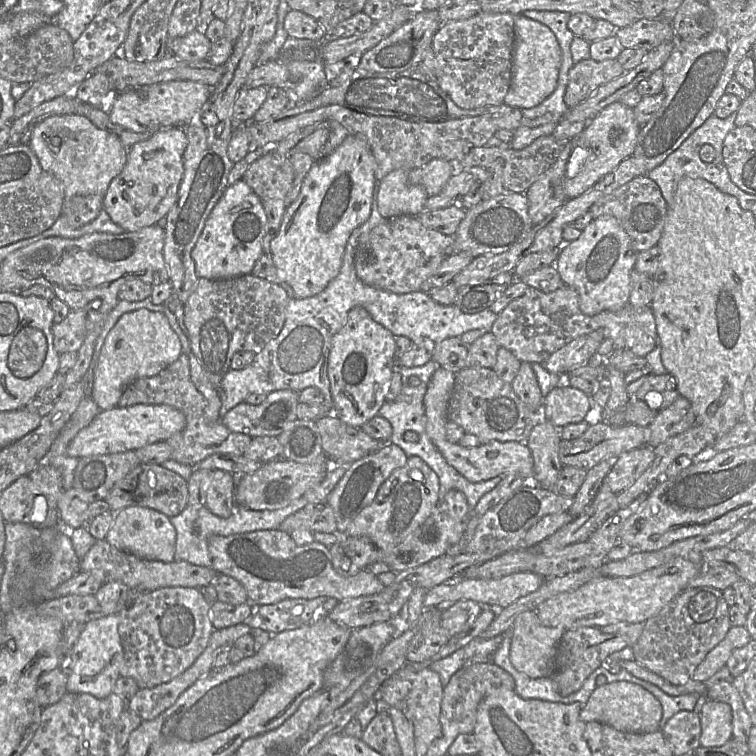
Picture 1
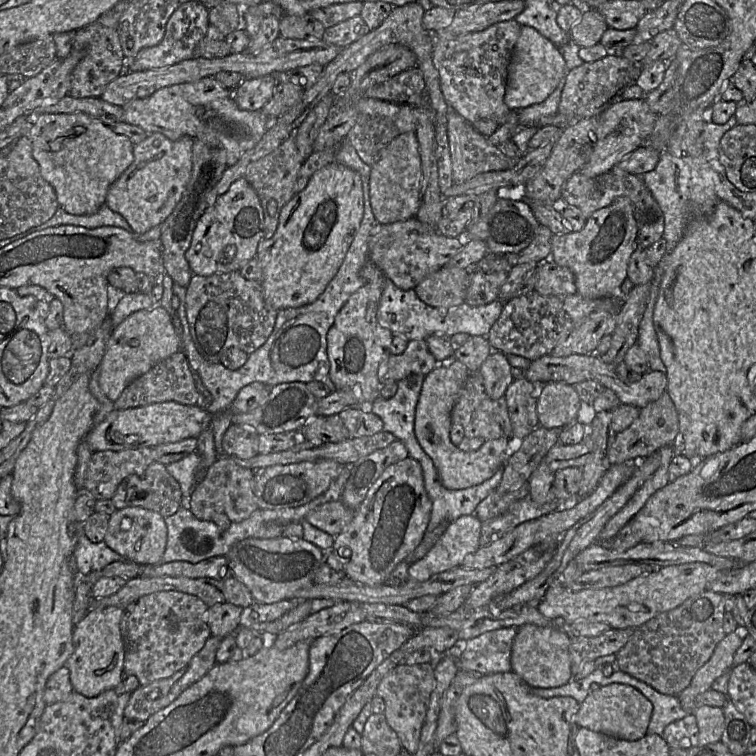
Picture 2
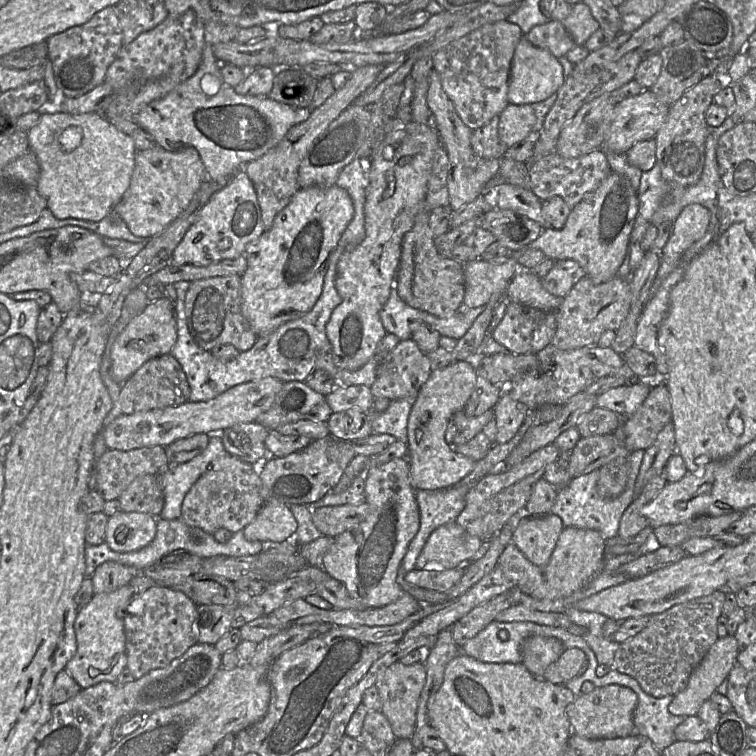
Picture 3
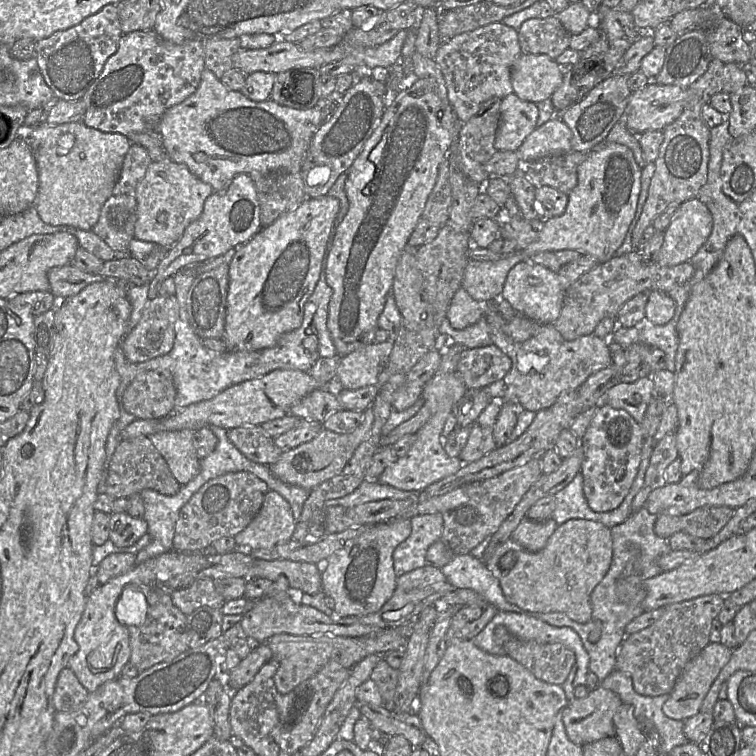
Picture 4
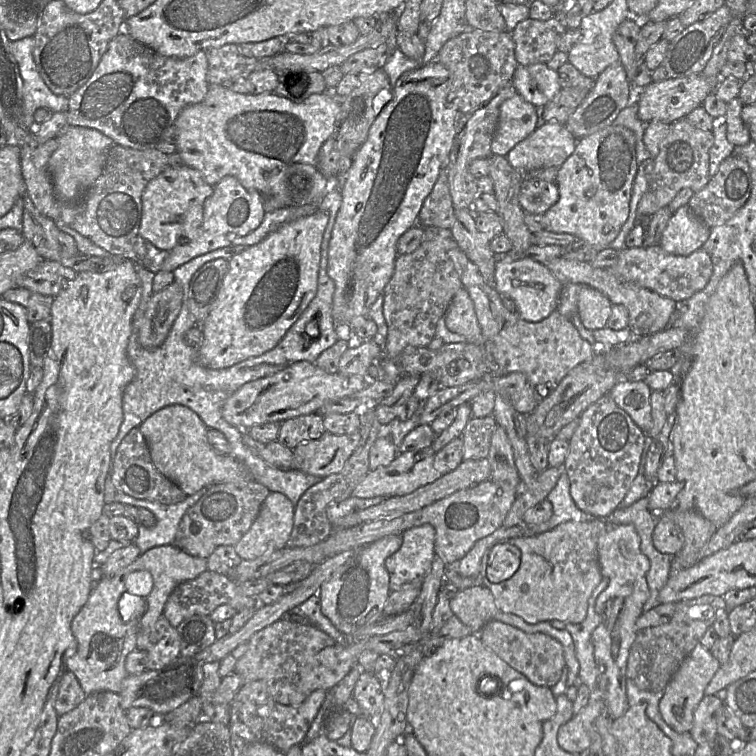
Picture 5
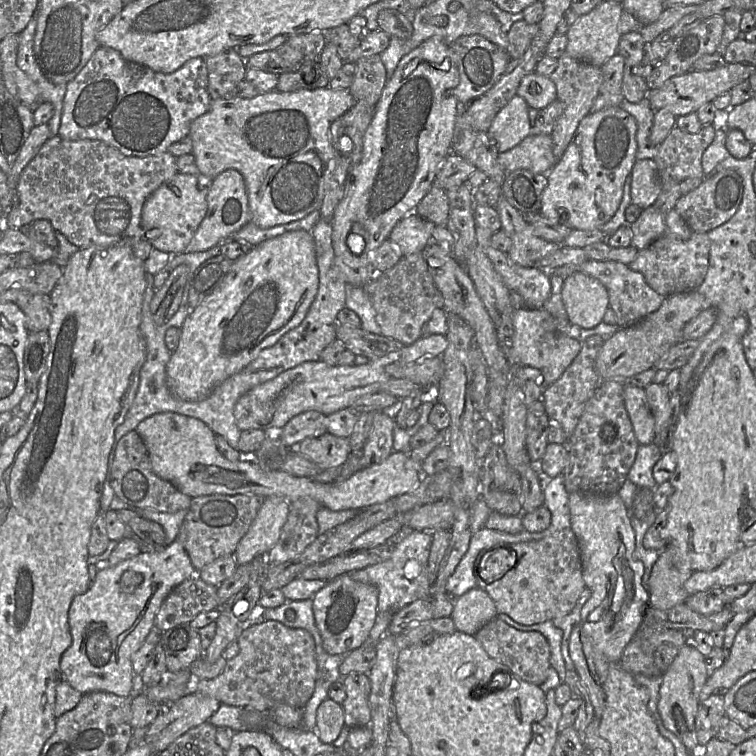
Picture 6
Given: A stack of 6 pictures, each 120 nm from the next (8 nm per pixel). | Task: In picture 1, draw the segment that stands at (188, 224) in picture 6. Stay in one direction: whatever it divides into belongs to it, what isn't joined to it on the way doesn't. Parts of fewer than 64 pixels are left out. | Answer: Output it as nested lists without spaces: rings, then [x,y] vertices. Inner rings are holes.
[[[185,127],[156,131],[149,139],[128,149],[122,171],[112,179],[103,196],[103,209],[125,232],[135,232],[156,224],[177,200],[184,175],[183,155],[188,145]]]

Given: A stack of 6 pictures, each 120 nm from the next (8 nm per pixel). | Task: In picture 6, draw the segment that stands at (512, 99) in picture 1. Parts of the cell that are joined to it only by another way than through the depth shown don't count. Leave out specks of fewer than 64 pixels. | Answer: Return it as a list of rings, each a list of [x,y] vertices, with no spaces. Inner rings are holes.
[[[531,72],[520,81],[517,95],[522,97],[529,107],[541,110],[557,99],[557,90],[549,77]]]

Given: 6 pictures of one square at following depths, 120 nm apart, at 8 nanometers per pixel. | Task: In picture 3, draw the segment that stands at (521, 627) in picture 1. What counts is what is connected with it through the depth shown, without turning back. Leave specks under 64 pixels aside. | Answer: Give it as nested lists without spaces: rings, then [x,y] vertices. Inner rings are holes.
[[[530,636],[522,644],[522,664],[536,678],[542,678],[546,669],[567,648],[557,638],[545,636]]]

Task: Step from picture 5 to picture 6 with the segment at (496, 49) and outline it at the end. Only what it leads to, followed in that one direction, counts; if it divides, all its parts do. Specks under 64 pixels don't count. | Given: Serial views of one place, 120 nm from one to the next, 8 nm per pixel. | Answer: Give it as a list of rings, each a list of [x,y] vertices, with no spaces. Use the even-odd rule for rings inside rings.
[[[479,34],[461,36],[449,46],[455,55],[455,62],[460,75],[460,83],[452,90],[452,93],[461,105],[468,105],[491,89],[505,72],[511,60],[507,51]]]

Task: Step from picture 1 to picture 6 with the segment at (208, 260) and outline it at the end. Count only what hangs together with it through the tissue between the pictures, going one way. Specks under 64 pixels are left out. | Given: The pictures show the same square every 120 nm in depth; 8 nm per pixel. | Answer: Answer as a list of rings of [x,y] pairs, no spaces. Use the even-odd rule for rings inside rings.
[[[234,169],[220,173],[210,181],[207,213],[184,252],[201,252],[229,240],[250,220],[248,194],[243,176]]]

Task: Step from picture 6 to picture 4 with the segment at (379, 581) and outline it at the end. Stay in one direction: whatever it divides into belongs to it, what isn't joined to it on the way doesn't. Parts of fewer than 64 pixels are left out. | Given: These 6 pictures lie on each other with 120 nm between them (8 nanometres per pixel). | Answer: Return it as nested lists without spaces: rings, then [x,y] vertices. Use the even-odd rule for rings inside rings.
[[[440,513],[417,515],[411,518],[411,534],[393,552],[393,565],[398,577],[428,565],[428,548],[441,538],[443,516]]]

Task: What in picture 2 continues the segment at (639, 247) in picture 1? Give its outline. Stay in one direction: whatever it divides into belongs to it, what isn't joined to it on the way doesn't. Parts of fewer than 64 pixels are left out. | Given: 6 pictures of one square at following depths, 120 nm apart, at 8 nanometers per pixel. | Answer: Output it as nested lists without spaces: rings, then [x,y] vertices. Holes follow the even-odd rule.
[[[616,165],[610,171],[596,178],[586,177],[579,171],[572,174],[562,187],[559,205],[575,206],[588,218],[595,211],[608,206],[618,197],[627,197],[632,202],[634,218],[637,224],[637,245],[640,248],[646,249],[663,238],[663,212],[645,185],[642,176],[622,171],[616,168]]]

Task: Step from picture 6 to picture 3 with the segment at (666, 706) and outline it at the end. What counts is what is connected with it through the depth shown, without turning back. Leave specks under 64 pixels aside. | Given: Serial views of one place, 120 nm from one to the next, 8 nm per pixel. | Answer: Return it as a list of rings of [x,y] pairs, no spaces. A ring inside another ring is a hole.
[[[735,636],[719,638],[694,669],[687,686],[675,695],[668,707],[669,712],[676,716],[697,716],[702,705],[728,678],[737,664],[738,654],[739,647]]]

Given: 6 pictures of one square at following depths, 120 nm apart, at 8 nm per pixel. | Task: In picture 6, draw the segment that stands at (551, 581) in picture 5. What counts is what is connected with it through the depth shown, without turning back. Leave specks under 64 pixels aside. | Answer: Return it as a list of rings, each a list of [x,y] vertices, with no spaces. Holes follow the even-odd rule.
[[[565,528],[540,540],[505,545],[516,553],[517,563],[502,578],[486,583],[475,571],[477,587],[493,599],[498,614],[507,614],[522,625],[534,625],[568,615],[586,588],[577,538],[572,529]]]

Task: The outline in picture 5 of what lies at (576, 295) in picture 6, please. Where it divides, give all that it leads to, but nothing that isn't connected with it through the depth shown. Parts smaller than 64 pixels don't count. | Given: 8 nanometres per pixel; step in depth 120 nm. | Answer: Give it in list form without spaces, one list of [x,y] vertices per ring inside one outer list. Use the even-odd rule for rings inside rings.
[[[581,285],[577,297],[577,314],[585,328],[597,330],[607,327],[612,303],[601,291]]]

